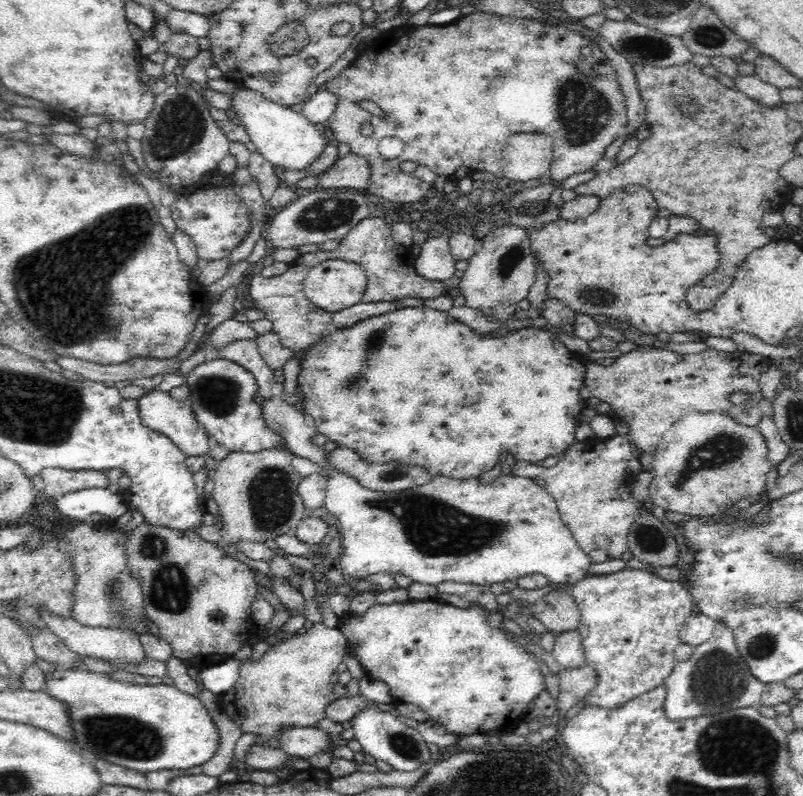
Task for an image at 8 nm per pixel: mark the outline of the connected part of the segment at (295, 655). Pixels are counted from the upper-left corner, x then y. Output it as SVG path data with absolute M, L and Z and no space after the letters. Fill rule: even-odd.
M316 623L309 625L309 631L301 634L299 638L294 636L288 640L276 643L273 647L261 656L260 660L251 661L250 657L244 660L239 670L239 677L236 684L222 694L221 708L242 732L252 732L260 736L274 738L278 734L278 728L286 726L315 726L318 720L324 718L326 704L336 698L346 697L346 689L340 683L332 684L330 678L343 662L343 657L349 653L346 637L337 628L328 628L325 624Z

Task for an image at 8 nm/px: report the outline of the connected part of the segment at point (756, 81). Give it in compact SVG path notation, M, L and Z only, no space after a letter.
M743 68L742 72L734 78L736 88L749 96L752 100L772 108L776 104L780 104L779 88L766 82L763 82L756 74L748 68Z

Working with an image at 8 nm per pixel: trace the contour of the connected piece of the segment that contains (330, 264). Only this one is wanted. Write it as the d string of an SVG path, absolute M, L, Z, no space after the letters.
M340 259L323 260L306 273L303 292L312 305L332 314L362 302L368 284L366 273L359 264Z

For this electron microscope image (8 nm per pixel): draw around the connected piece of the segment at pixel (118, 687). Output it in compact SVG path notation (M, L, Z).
M56 669L44 676L44 693L66 704L72 727L72 748L88 750L98 759L140 774L158 770L187 770L207 762L218 748L218 729L198 695L186 694L170 685L138 685L110 678L108 674L76 669Z

